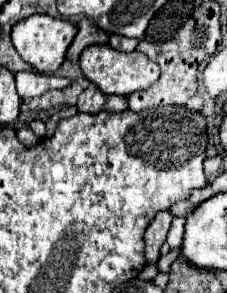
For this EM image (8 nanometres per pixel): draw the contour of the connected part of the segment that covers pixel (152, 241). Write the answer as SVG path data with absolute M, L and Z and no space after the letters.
M158 212L154 222L150 222L150 226L146 228L146 234L144 234L146 264L156 264L156 260L160 256L158 250L166 240L166 232L170 228L170 222L172 222L172 214L170 212Z

